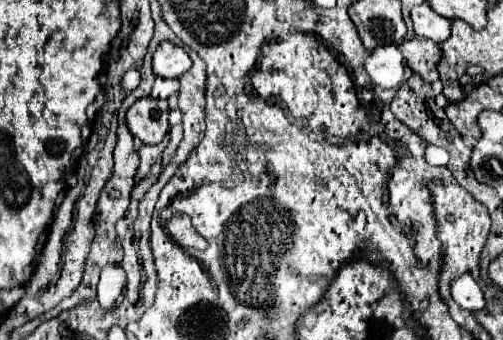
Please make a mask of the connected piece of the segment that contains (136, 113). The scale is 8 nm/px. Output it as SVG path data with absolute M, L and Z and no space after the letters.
M145 96L127 110L127 126L145 144L159 144L169 132L167 100Z

